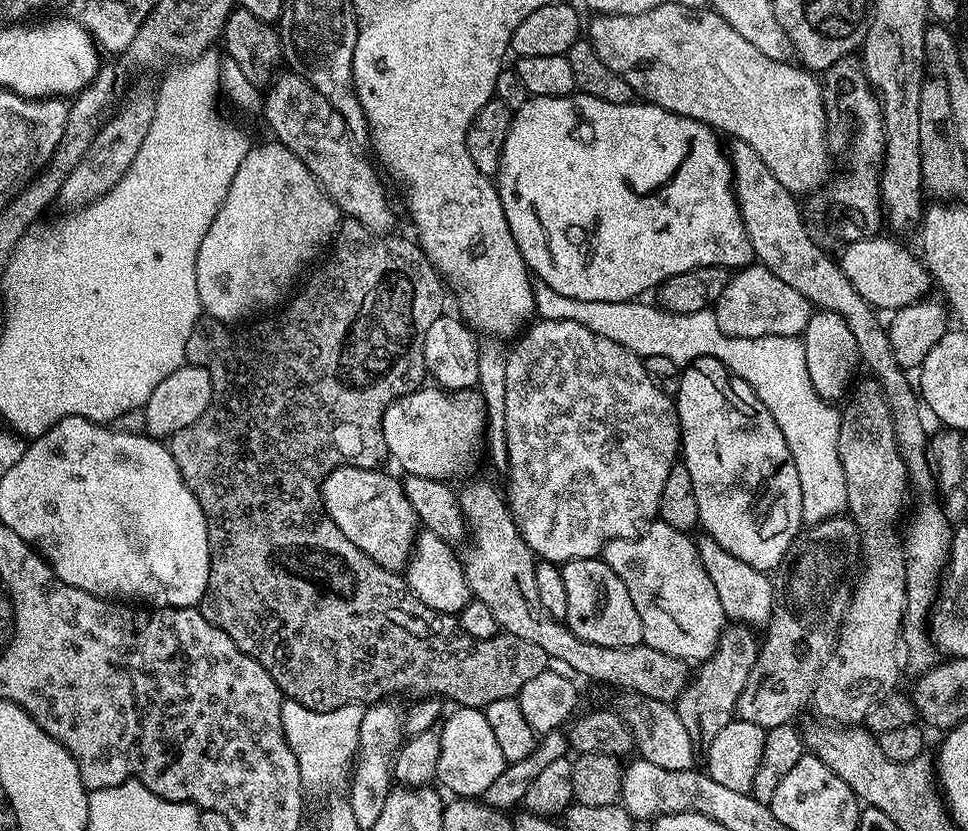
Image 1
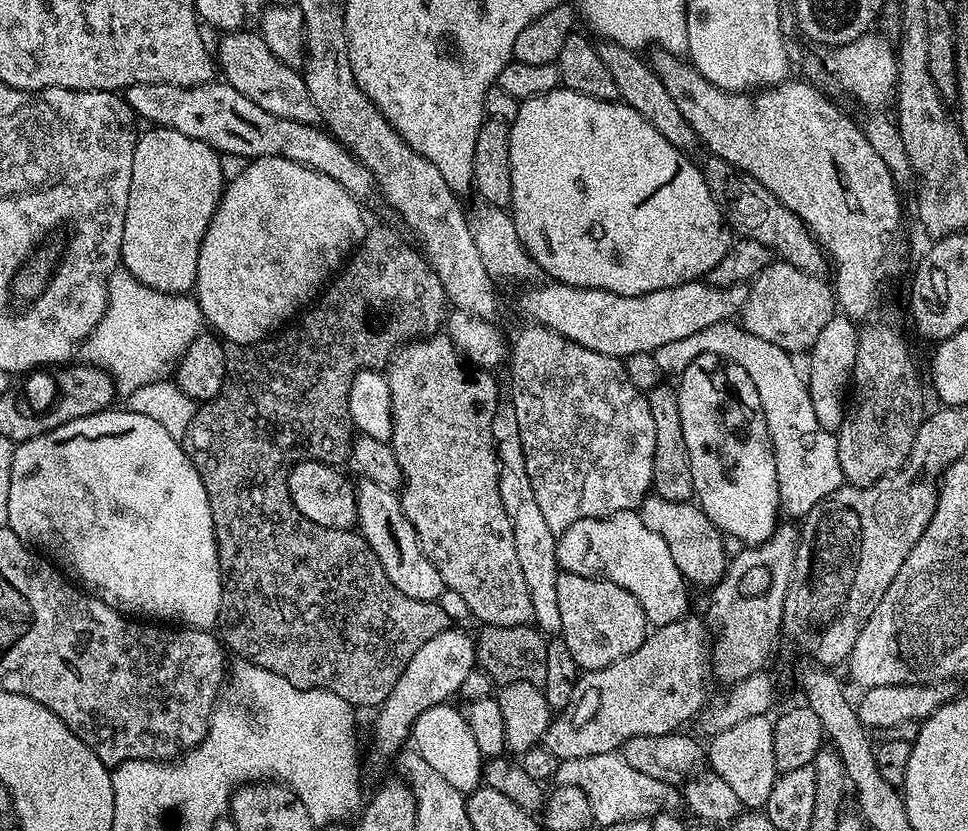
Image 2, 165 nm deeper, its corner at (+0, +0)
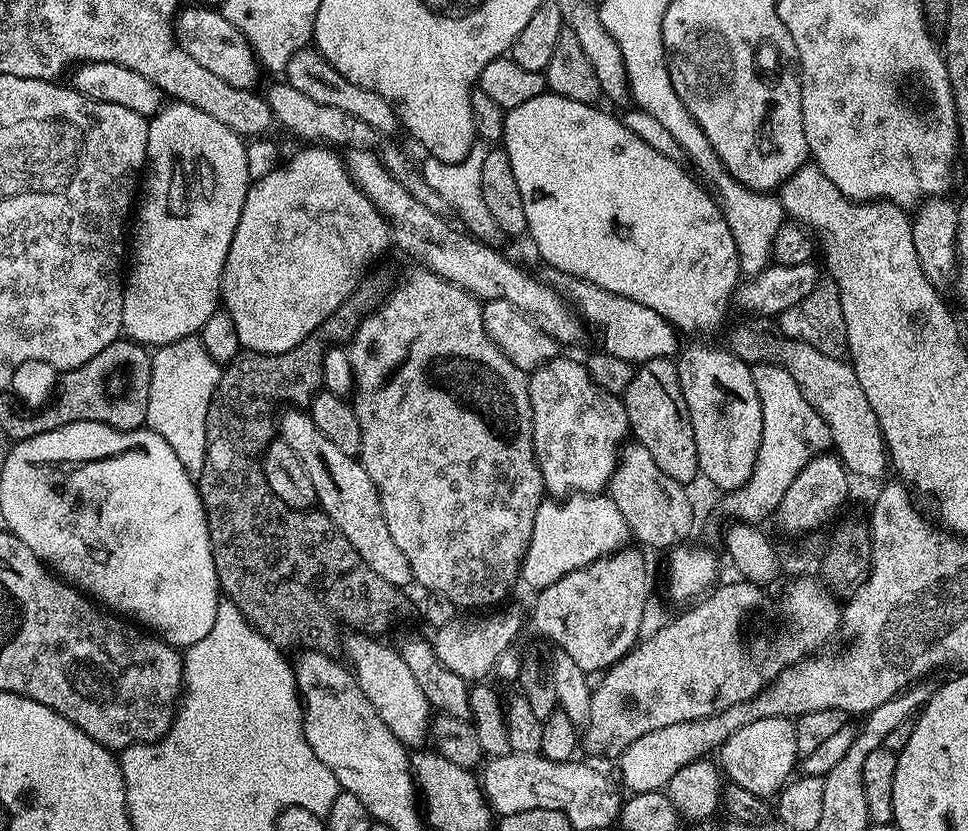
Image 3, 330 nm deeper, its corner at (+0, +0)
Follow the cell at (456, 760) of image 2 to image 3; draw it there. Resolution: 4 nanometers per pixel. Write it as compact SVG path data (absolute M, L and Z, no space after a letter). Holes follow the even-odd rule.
M356 630L344 640L344 652L348 655L347 663L356 677L362 694L374 706L378 718L390 726L394 738L403 742L409 750L420 750L429 743L430 725L434 715L433 709L426 702L426 694L418 686L414 674L402 662L399 651L388 644L379 644L377 637ZM352 663L352 664L351 664Z

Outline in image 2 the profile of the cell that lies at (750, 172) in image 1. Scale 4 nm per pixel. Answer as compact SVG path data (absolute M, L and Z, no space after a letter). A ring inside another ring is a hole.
M600 42L596 44L598 50L598 58L602 58L602 62L610 74L614 77L614 82L618 85L620 100L631 106L632 109L638 110L640 114L671 145L683 152L693 151L692 148L699 145L696 132L684 118L678 106L674 103L669 92L666 90L665 84L652 66L643 60L643 55L637 54L633 49L623 48L620 44L611 42Z

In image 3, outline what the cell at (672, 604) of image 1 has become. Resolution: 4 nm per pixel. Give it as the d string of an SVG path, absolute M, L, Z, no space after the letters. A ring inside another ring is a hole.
M577 494L567 498L546 498L538 506L538 514L534 514L534 530L524 551L524 565L520 567L523 583L528 583L532 590L539 590L558 582L558 578L566 578L574 570L582 566L590 566L603 556L625 547L629 543L630 533L626 518L622 518L622 510L614 506L612 497L607 494Z

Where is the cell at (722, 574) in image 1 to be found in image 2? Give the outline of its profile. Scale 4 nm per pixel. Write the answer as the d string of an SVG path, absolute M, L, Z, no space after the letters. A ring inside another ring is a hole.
M650 494L640 503L638 511L642 522L646 522L646 527L654 530L654 534L658 534L666 542L670 558L674 558L674 566L678 566L685 580L693 585L715 586L724 577L730 559L730 552L724 549L725 537L720 529L710 522L710 518L706 518L699 504L666 502L666 498Z

